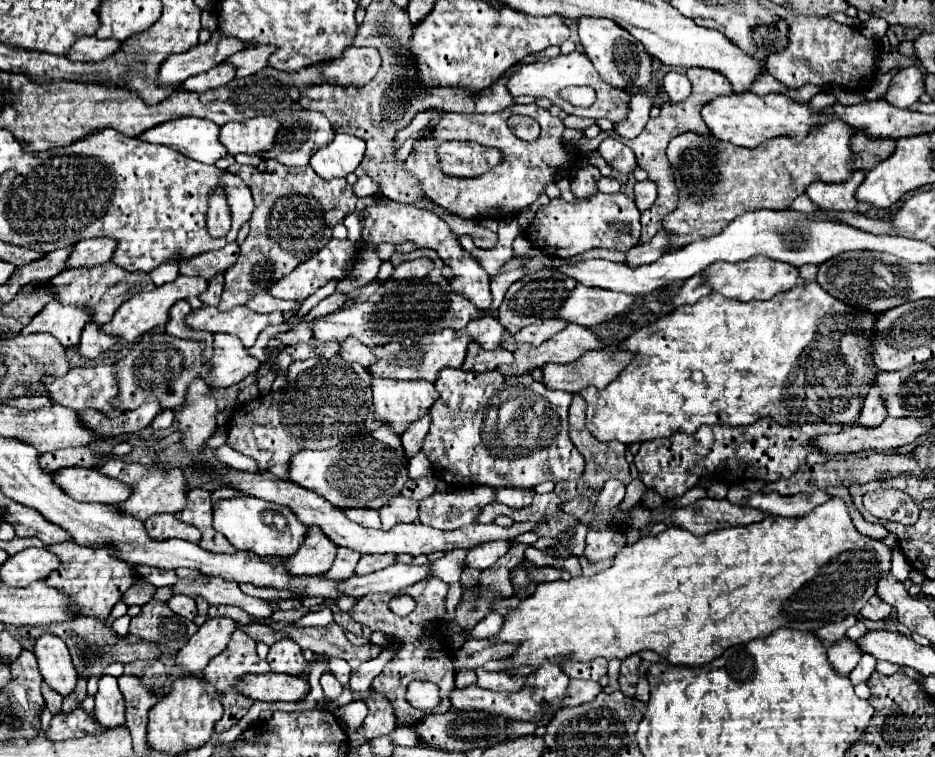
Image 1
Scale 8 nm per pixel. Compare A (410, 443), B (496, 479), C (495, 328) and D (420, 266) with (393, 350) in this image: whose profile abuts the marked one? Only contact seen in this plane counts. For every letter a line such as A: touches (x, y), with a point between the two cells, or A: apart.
A: apart
B: touches (444, 369)
C: touches (464, 334)
D: apart

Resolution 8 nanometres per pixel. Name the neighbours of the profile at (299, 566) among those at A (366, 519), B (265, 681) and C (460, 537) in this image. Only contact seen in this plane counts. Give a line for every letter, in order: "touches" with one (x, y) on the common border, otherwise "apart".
A: apart
B: apart
C: touches (324, 534)

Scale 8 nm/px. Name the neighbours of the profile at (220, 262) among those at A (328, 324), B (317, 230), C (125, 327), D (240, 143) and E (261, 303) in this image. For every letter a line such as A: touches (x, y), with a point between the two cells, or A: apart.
A: apart
B: touches (235, 262)
C: touches (194, 275)
D: apart
E: apart

